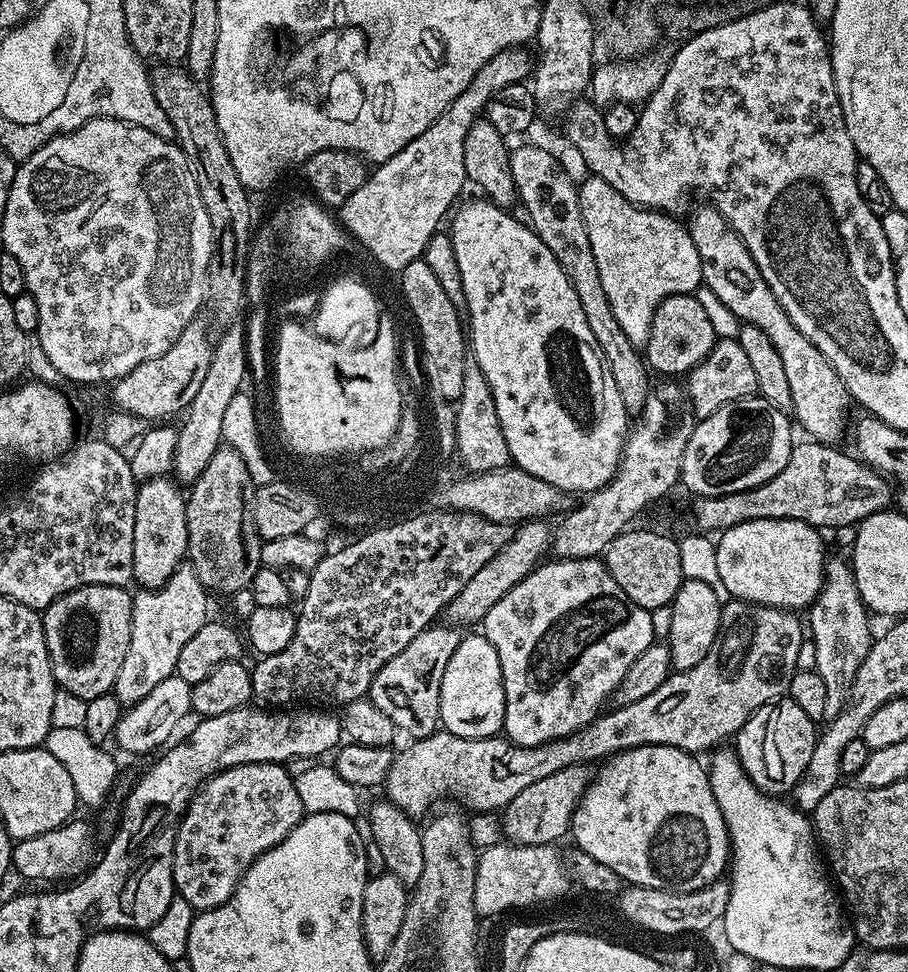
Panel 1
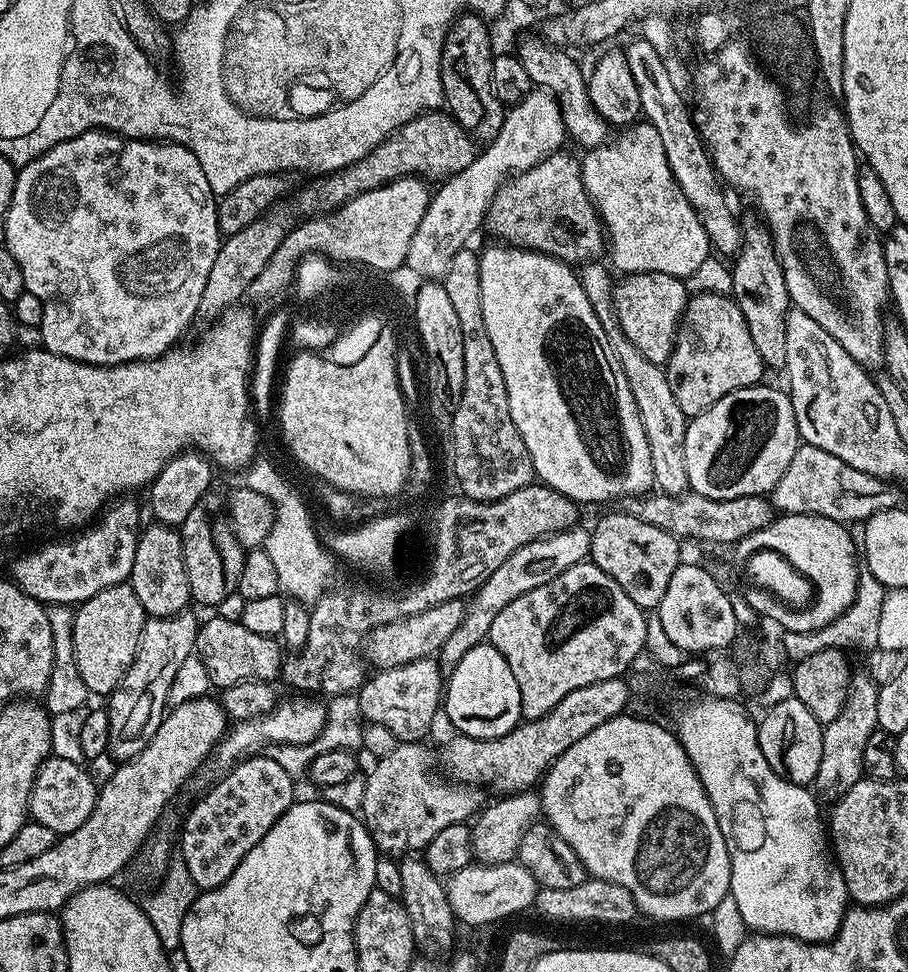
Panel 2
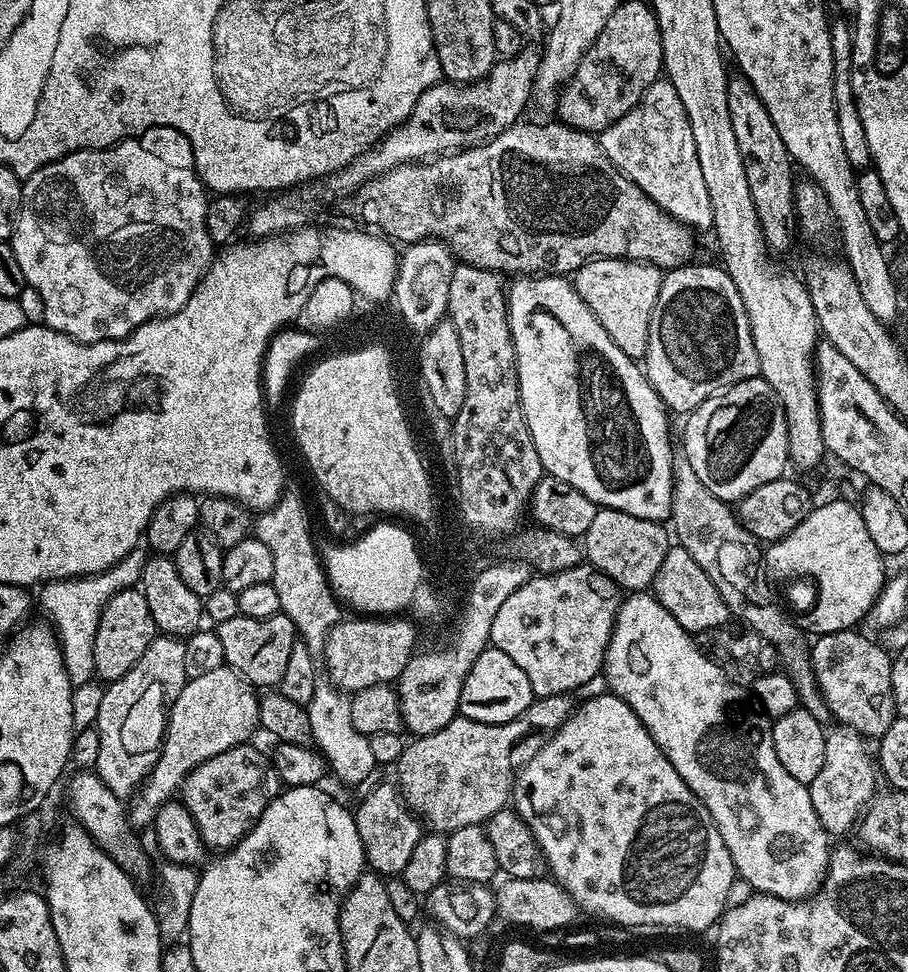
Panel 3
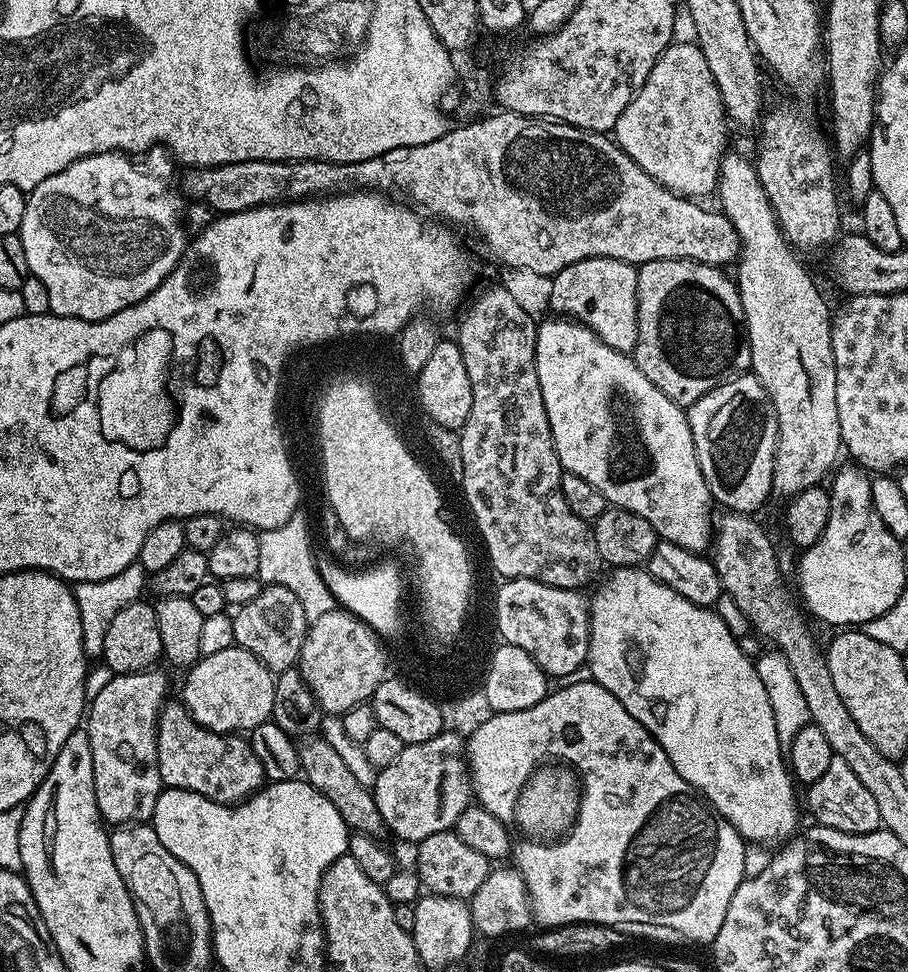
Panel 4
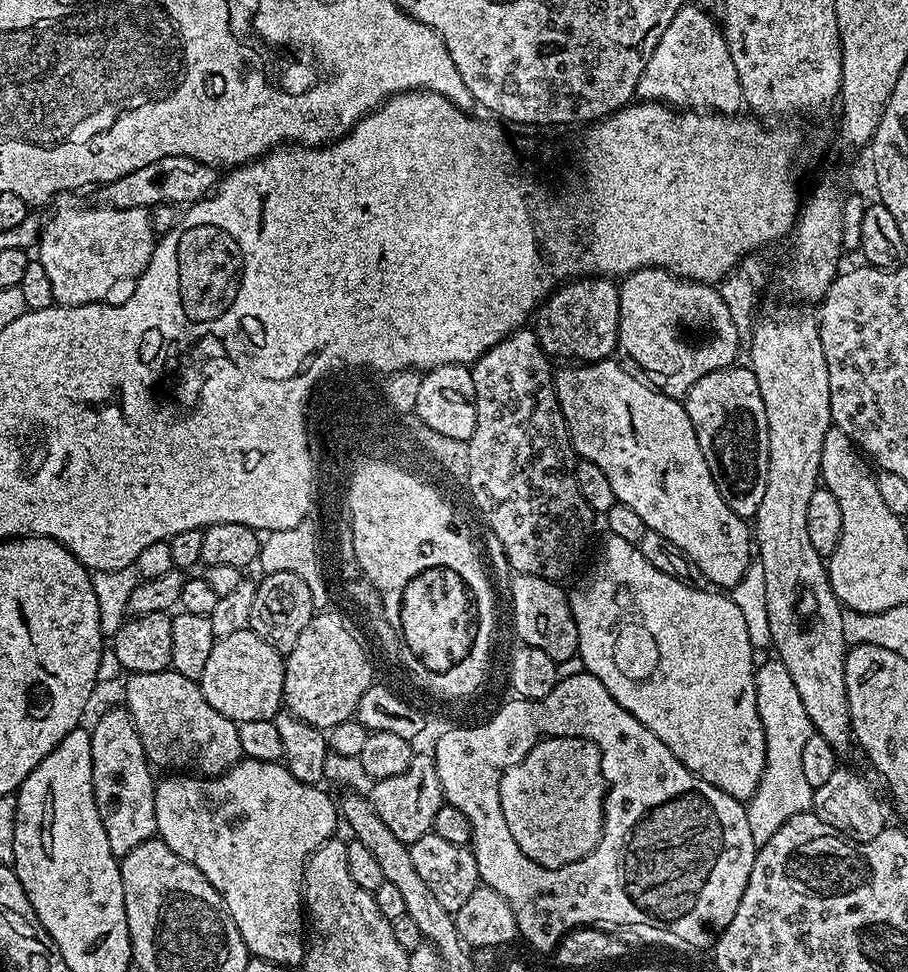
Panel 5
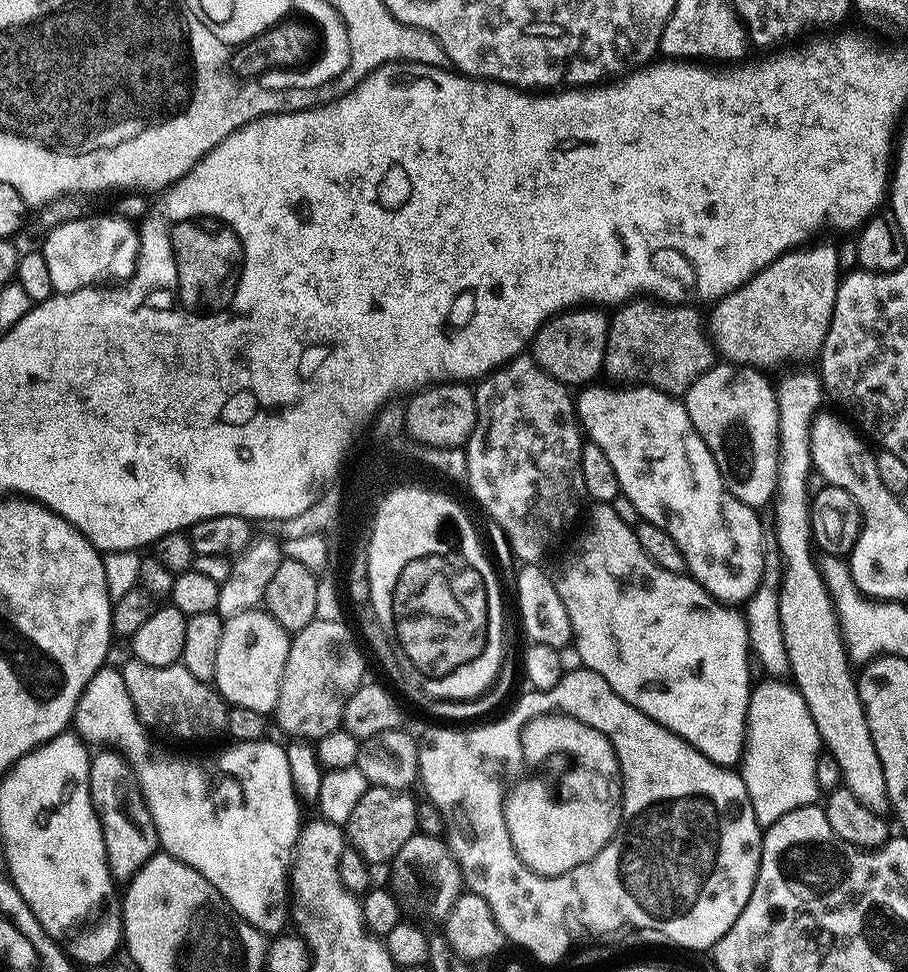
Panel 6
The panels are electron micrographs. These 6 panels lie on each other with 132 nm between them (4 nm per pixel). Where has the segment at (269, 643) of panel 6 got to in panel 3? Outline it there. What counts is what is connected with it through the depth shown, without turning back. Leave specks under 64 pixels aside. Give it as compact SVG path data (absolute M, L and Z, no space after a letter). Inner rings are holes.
M227 666L184 683L182 694L178 694L168 710L168 729L164 732L164 747L160 750L158 762L127 805L128 823L133 829L141 830L147 824L149 827L160 807L179 793L184 779L202 762L249 743L253 739L251 736L260 728L259 705L257 689Z

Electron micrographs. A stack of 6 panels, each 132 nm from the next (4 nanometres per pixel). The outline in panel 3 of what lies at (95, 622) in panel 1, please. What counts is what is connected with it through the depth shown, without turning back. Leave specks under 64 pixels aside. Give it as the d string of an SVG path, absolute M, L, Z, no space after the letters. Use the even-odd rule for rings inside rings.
M139 587L122 590L114 594L102 610L97 633L94 634L94 666L95 675L101 681L111 682L122 678L146 654L146 646L155 640L158 629L154 618L150 618L150 606L146 606L146 598Z

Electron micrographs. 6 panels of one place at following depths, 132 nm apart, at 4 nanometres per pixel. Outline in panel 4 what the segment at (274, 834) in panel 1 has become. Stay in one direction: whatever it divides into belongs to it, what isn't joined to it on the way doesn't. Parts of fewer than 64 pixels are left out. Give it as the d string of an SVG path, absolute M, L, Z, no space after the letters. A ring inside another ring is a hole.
M165 703L156 724L158 774L164 788L202 794L219 804L239 804L266 783L262 762L243 735L212 732L190 715L183 703Z

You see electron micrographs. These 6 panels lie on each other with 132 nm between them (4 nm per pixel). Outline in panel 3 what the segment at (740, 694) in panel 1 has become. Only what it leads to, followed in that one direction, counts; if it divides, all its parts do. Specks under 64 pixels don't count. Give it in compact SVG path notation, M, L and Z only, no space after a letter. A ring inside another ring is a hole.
M379 781L374 790L357 803L353 811L358 838L362 838L362 850L367 867L384 878L401 875L414 846L422 837L422 824L415 812L404 803L399 787L395 783Z

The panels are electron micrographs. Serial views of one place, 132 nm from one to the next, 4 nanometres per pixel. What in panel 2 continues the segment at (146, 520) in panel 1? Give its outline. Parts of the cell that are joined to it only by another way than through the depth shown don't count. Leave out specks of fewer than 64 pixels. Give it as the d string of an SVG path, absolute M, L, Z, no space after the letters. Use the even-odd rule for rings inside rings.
M149 523L138 538L138 550L134 550L134 570L130 583L138 602L142 602L149 617L173 616L189 607L192 595L186 578L186 566L182 558L182 542L179 531L167 524Z

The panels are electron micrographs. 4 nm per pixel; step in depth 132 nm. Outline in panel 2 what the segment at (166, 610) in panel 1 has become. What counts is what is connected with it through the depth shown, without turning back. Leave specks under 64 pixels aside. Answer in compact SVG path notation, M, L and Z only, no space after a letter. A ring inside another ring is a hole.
M185 610L173 616L145 619L134 662L130 670L126 670L122 682L106 700L110 718L108 752L113 756L113 761L123 762L142 754L142 750L146 750L148 740L158 734L158 726L163 722L170 704L168 695L171 682L182 662L193 655L197 631L198 619L196 620L192 610Z

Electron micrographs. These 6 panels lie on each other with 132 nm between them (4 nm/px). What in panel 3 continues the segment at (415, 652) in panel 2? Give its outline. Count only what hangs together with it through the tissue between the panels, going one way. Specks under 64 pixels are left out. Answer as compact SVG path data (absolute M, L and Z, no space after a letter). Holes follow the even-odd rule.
M404 618L341 619L325 640L325 670L336 689L345 694L366 690L366 686L399 681L406 662L414 655L417 625Z

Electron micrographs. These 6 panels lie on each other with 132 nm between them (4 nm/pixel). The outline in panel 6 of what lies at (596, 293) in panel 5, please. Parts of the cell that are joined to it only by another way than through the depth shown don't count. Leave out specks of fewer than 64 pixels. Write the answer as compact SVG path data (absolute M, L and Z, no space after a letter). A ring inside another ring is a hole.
M569 310L561 312L558 316L545 319L544 323L536 329L536 336L530 345L530 355L550 378L554 378L560 384L569 386L588 386L600 372L600 367L605 367L608 346L609 317L603 316L600 310Z

